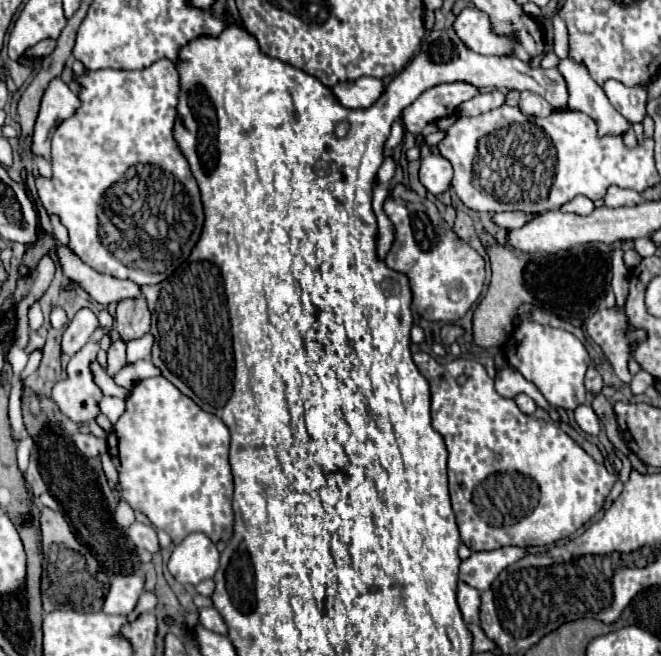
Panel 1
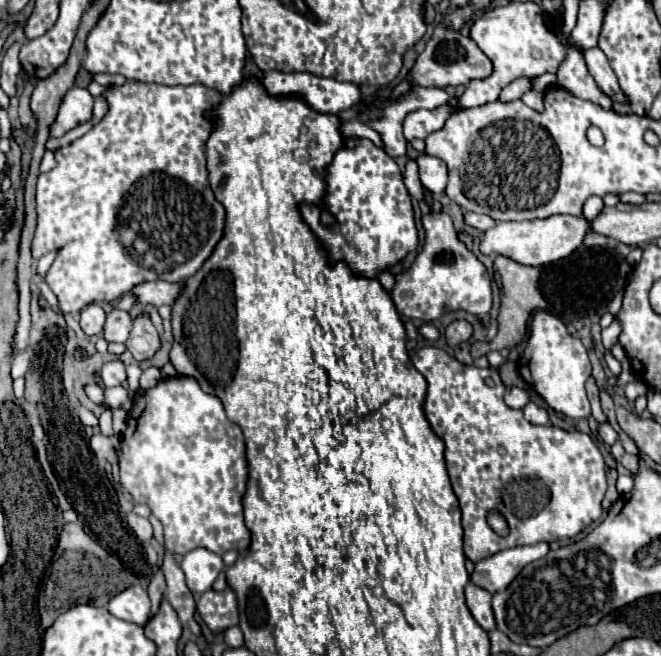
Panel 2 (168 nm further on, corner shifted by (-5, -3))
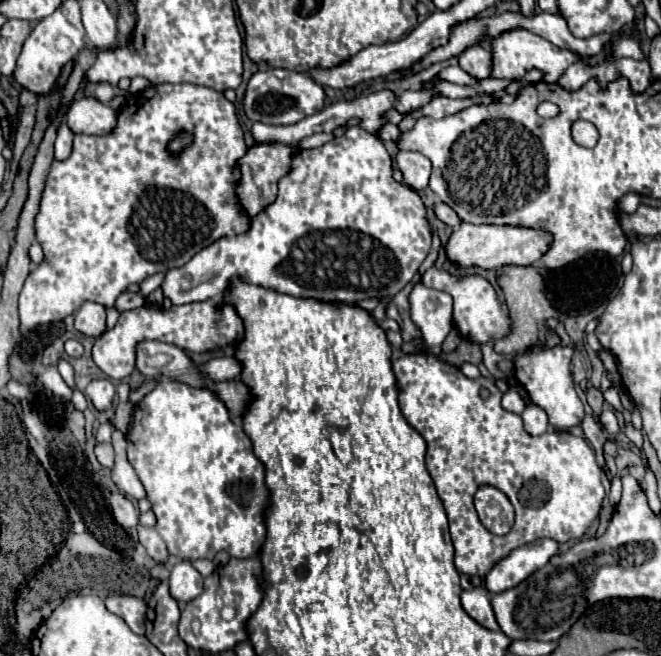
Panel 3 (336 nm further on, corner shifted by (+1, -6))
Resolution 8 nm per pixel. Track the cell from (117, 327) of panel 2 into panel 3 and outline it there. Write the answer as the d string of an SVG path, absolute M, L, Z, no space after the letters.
M124 291L120 293L120 297L116 299L116 309L118 311L126 311L126 309L136 309L144 305L144 297L140 293L134 291Z

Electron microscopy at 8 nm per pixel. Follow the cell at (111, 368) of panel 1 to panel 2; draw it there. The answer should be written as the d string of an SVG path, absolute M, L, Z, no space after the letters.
M110 360L102 366L100 376L102 376L102 380L108 388L110 386L120 386L120 384L126 382L126 366L120 360Z

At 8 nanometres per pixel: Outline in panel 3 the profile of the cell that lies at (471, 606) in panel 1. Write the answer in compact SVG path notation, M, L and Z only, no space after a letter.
M474 587L470 591L462 593L462 607L466 609L466 613L478 621L480 625L484 625L486 629L498 631L498 623L490 605L490 593L484 587Z

